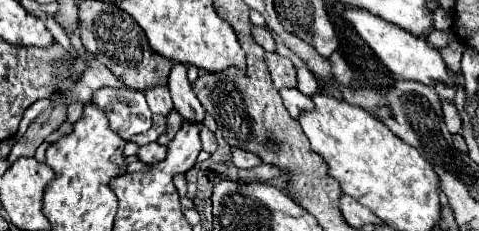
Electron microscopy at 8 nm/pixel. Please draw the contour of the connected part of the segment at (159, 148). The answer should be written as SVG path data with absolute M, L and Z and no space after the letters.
M159 143L143 145L143 147L139 147L139 151L137 151L139 161L149 163L149 165L151 165L151 163L159 163L165 155L167 155L167 151L165 151L165 147L163 147L163 145L159 145Z

